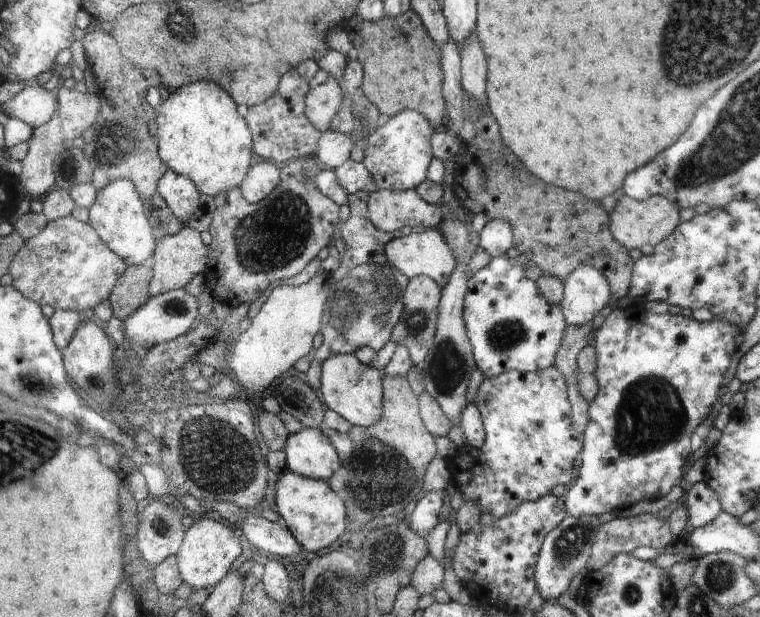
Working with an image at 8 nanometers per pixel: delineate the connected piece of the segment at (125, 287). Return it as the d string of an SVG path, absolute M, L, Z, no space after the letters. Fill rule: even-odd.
M151 264L130 265L109 300L114 316L127 322L140 308L144 308L152 298L151 283L154 279L155 270Z

